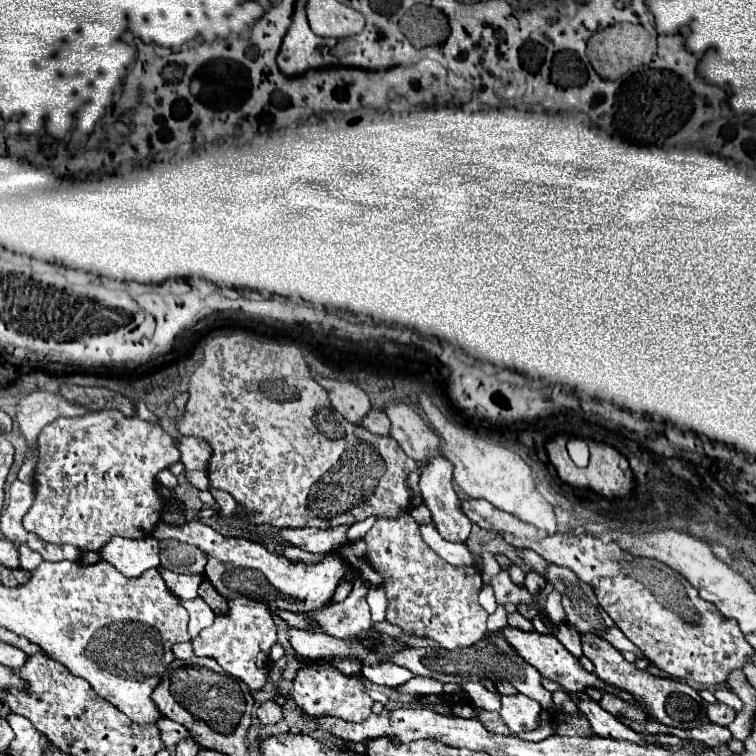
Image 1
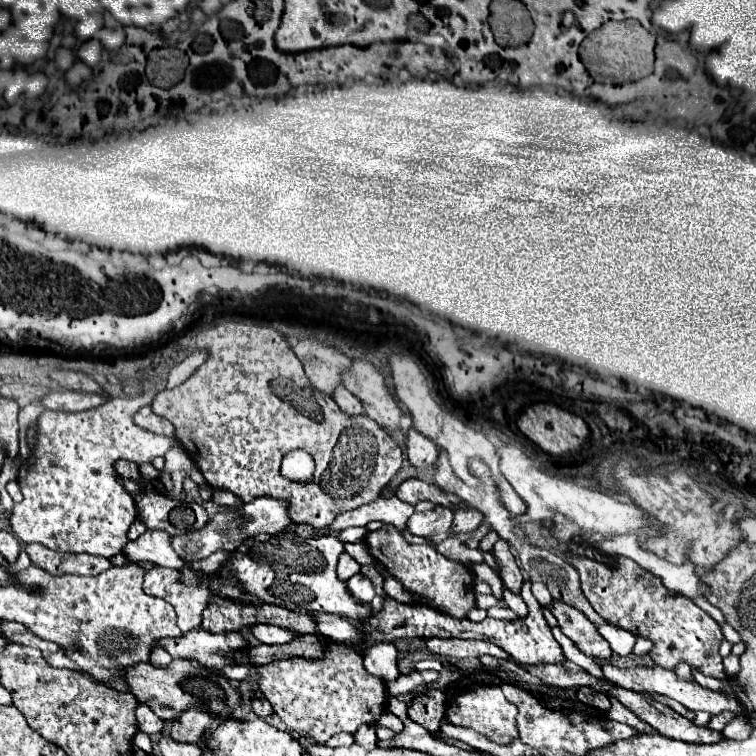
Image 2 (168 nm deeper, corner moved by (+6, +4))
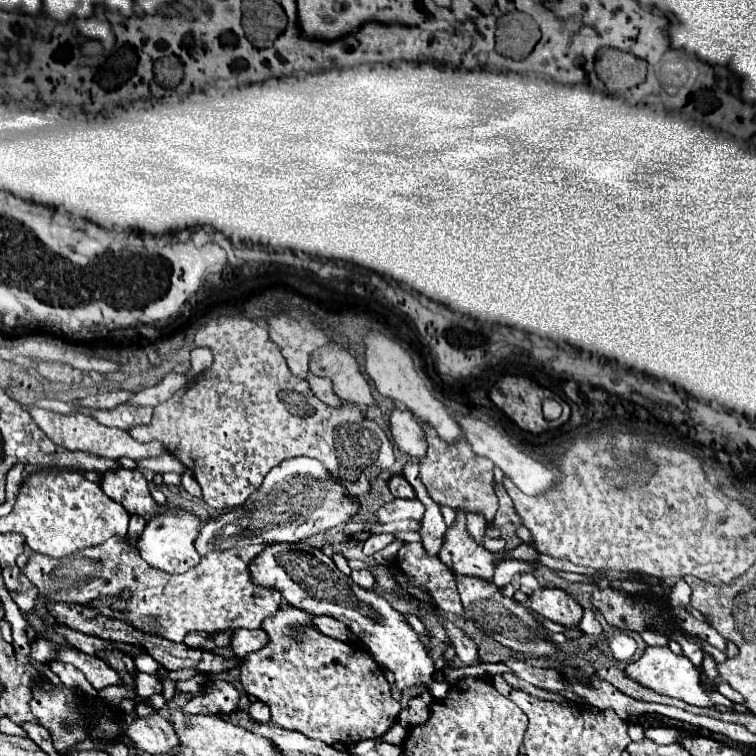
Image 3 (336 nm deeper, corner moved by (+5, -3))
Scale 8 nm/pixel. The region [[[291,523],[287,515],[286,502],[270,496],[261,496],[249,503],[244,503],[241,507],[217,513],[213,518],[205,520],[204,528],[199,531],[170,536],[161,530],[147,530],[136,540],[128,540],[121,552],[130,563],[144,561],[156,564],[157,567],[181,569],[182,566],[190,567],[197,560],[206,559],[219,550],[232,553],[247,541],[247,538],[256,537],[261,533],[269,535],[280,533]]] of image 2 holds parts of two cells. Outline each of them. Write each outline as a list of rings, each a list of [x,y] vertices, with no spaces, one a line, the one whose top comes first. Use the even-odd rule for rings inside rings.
[[[261,496],[255,498],[243,506],[231,509],[228,512],[217,513],[213,518],[205,520],[204,528],[199,531],[190,531],[190,533],[182,535],[172,535],[170,544],[176,554],[180,555],[184,565],[191,566],[197,560],[208,558],[210,554],[219,550],[228,552],[235,551],[247,538],[256,537],[258,534],[277,534],[284,531],[290,526],[287,515],[286,502],[276,500],[270,496]]]
[[[147,530],[136,540],[128,540],[121,552],[130,563],[144,561],[157,567],[181,569],[183,560],[173,550],[170,537],[170,534],[161,530]]]

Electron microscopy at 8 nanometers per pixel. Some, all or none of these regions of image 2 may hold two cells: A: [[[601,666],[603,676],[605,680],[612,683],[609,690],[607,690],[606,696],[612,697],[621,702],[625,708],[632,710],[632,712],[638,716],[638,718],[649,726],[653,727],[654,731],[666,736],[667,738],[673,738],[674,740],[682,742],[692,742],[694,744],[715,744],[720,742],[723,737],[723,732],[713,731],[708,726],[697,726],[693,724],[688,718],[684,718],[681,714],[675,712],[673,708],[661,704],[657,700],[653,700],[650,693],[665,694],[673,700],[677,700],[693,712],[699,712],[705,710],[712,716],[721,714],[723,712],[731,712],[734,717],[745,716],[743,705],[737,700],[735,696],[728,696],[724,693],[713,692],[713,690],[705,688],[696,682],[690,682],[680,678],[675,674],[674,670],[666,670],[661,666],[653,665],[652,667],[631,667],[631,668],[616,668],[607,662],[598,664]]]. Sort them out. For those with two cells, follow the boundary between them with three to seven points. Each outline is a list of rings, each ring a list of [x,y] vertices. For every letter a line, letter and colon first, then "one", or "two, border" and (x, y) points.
A: two, border (612, 685), (617, 684), (627, 689), (649, 693)

